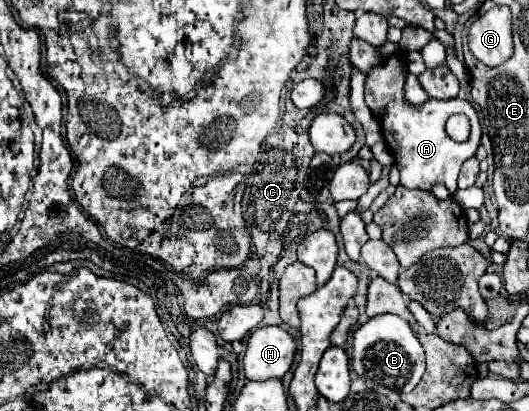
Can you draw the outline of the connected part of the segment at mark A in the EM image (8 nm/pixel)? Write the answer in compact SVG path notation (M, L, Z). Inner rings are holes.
M397 52L387 58L387 62L381 68L373 68L367 74L365 80L365 102L381 118L381 130L383 140L393 150L395 166L401 174L401 186L405 188L419 188L431 192L435 184L447 186L447 190L453 194L457 190L457 176L461 170L461 164L475 156L479 144L481 144L481 126L477 112L471 102L463 98L455 100L427 100L421 106L411 106L405 102L403 96L403 84L407 78L407 60L405 54ZM453 114L465 114L471 122L471 136L467 142L455 142L445 132L445 122Z

